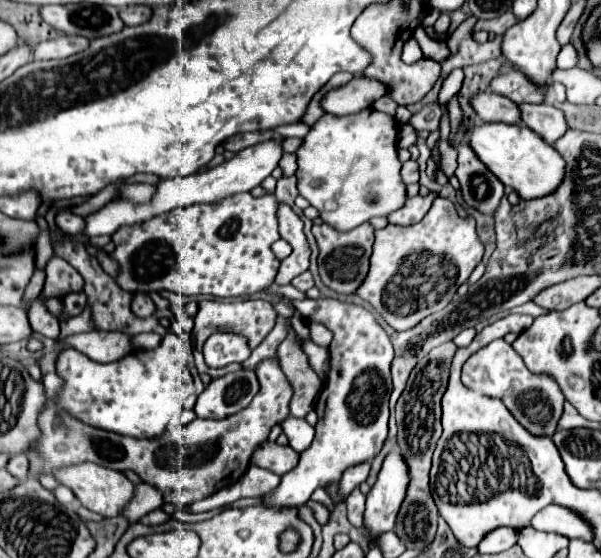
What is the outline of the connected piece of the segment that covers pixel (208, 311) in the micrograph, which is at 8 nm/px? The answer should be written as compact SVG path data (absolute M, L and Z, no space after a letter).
M201 301L199 303L199 313L195 315L195 327L191 331L191 341L193 341L193 355L195 355L195 365L197 365L197 371L199 373L209 373L213 379L215 377L221 377L221 375L227 375L227 373L233 373L233 371L241 371L243 367L241 365L227 365L223 369L211 369L205 365L203 361L203 343L215 333L215 331L231 331L231 333L241 333L249 339L249 345L255 349L265 337L267 333L273 329L275 325L275 309L269 301L235 301L235 303L225 303L225 301Z

